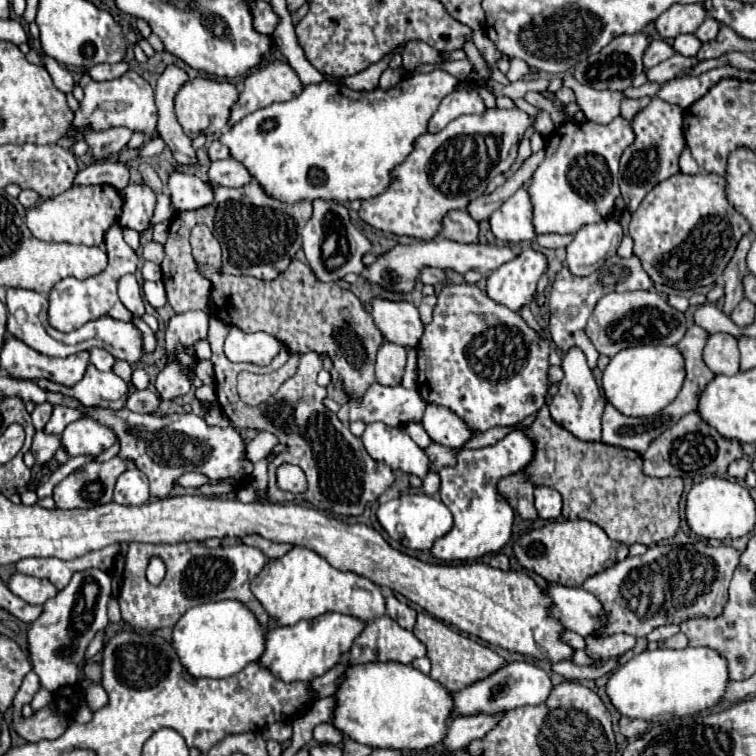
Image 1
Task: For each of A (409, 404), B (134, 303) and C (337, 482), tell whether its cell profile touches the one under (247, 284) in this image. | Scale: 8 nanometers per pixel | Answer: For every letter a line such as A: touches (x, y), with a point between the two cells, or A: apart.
A: touches (364, 391)
B: apart
C: touches (278, 387)

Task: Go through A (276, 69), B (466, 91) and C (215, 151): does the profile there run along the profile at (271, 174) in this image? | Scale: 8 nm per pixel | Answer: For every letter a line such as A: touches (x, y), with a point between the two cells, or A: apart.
A: touches (266, 106)
B: touches (439, 105)
C: touches (224, 144)

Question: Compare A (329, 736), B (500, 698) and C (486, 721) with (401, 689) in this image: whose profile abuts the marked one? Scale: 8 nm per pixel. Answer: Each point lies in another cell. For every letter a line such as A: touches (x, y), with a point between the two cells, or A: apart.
A: touches (338, 728)
B: touches (454, 705)
C: touches (447, 732)

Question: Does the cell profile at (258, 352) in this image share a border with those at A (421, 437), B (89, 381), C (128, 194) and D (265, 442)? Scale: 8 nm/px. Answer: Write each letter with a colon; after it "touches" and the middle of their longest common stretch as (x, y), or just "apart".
A: apart
B: apart
C: apart
D: apart

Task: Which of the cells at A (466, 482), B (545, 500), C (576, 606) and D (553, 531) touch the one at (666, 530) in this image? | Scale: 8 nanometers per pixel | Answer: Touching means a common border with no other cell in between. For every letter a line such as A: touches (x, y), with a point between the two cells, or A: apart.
A: touches (515, 472)
B: touches (550, 488)
C: apart
D: touches (606, 533)

